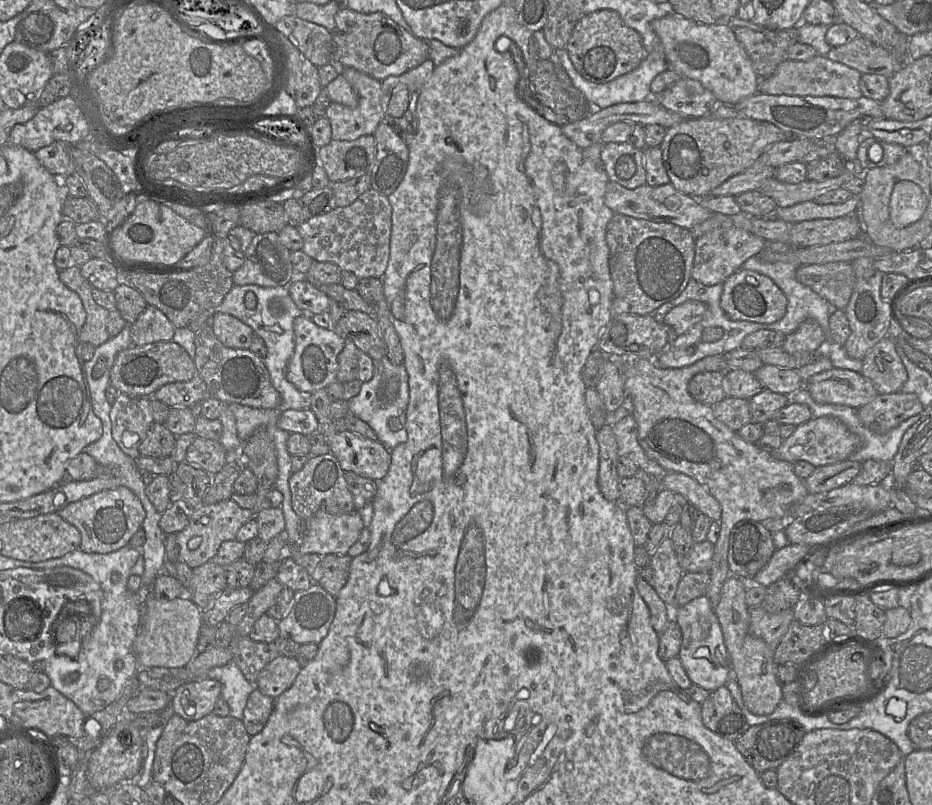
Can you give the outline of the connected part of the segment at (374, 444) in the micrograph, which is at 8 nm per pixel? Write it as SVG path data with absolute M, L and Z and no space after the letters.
M326 388L307 395L307 407L315 414L319 423L319 431L324 435L329 445L330 453L337 458L344 472L353 472L357 475L380 481L386 476L390 468L391 451L378 440L373 441L348 430L336 430L334 420L330 415L332 402Z

